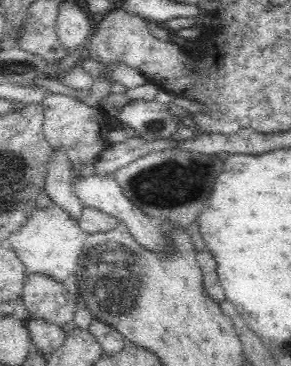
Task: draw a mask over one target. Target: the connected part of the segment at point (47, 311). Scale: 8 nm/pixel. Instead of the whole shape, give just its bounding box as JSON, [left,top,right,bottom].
[21,274,77,327]

